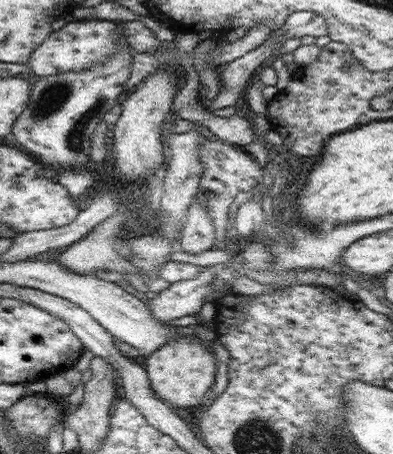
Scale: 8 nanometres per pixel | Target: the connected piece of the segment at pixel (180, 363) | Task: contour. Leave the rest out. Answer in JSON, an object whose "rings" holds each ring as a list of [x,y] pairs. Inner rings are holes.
{"rings":[[[194,335],[181,336],[175,342],[169,342],[155,350],[144,360],[151,388],[156,395],[170,406],[179,408],[203,406],[203,400],[211,386],[215,384],[218,360]]]}

